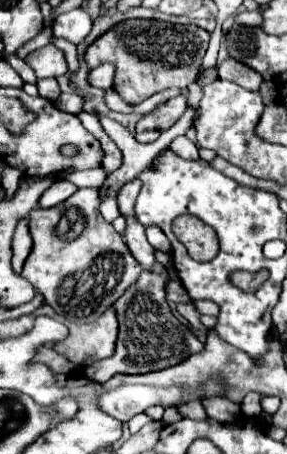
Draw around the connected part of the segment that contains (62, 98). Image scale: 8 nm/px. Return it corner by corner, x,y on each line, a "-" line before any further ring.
61,93
54,104
61,111
76,115
82,111
82,103
84,99
76,93

